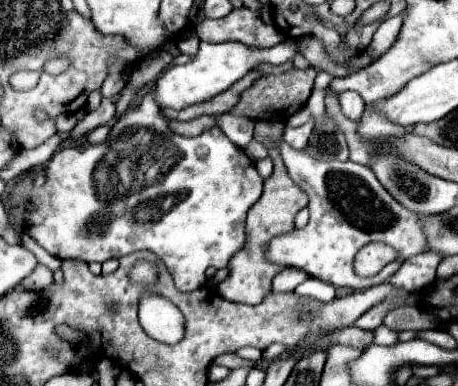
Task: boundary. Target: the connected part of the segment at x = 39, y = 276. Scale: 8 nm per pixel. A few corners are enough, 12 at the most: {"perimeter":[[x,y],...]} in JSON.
{"perimeter":[[39,263],[21,282],[25,289],[45,289],[51,283],[49,267]]}

